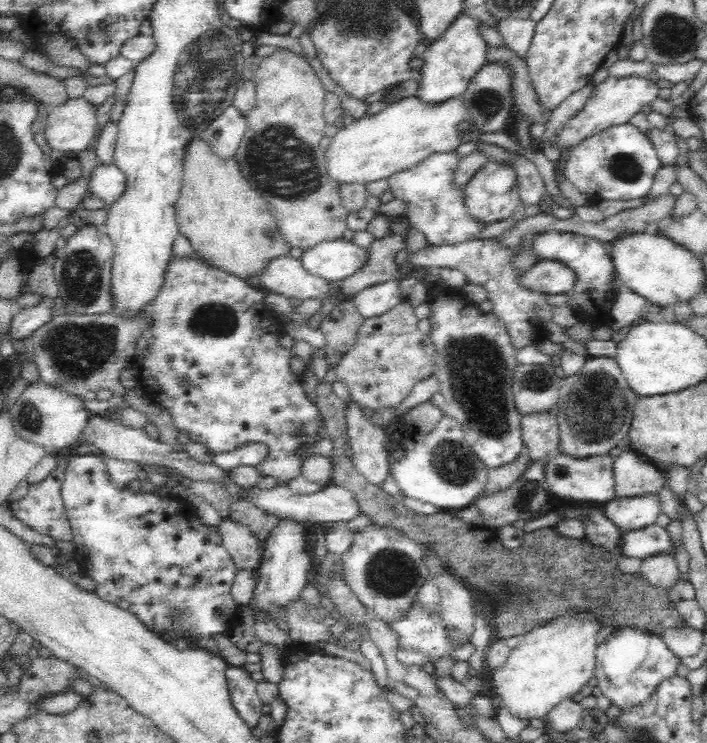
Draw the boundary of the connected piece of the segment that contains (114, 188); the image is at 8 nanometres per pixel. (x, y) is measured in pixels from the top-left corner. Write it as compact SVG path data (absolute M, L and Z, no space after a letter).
M96 165L89 180L88 191L103 200L105 205L114 204L127 189L124 172L114 165Z

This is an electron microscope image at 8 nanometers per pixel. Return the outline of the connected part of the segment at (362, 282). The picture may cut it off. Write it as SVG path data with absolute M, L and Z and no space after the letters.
M391 234L384 238L374 239L368 248L366 262L356 268L350 276L341 280L338 286L340 300L350 300L365 288L386 282L386 280L404 279L398 273L394 257L406 246L405 236Z

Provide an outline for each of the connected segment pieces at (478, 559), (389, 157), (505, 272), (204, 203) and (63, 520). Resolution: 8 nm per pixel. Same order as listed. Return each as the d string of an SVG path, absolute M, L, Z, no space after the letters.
M316 380L317 407L325 423L325 438L332 441L333 485L347 489L372 523L397 528L419 546L431 544L444 565L467 587L480 593L487 607L493 638L507 639L525 635L548 620L576 612L596 612L603 616L603 626L636 627L658 636L671 628L686 627L674 602L661 588L652 586L637 574L624 574L618 569L618 555L593 545L586 538L559 536L553 527L524 533L518 550L509 552L500 541L497 531L464 523L445 510L424 515L404 506L403 496L389 496L378 486L368 483L354 467L353 458L346 456L349 436L345 422L345 402L332 390L331 383Z
M417 96L402 97L379 112L364 115L342 127L325 150L327 171L334 180L348 184L370 184L387 179L395 172L412 168L431 154L455 151L462 144L458 126L460 122L469 122L467 114L468 108L461 97L440 104L424 102Z
M528 232L520 238L516 246L506 246L498 238L472 239L455 245L424 246L412 256L414 266L430 266L436 269L456 268L466 276L466 282L480 284L492 300L493 313L506 325L513 346L519 350L546 339L546 325L553 322L554 306L545 292L526 288L519 282L519 276L529 271L534 264L544 258L533 251L535 232Z
M193 136L184 148L183 182L175 216L179 234L188 238L207 264L239 276L253 287L258 281L250 278L260 274L266 262L290 252L267 202L242 176L237 158L220 158L201 136Z
M63 454L59 460L58 465L48 478L44 478L42 482L30 484L28 486L28 493L21 500L16 500L8 504L12 514L22 522L22 524L29 526L32 530L40 534L48 534L56 540L72 540L72 529L68 522L66 511L64 510L63 501L61 500L61 485L65 480L65 472L69 464L68 454Z

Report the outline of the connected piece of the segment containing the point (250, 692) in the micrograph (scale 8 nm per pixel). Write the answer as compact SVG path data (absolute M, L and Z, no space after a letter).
M229 665L224 670L226 685L232 706L240 715L240 718L250 727L257 726L260 716L262 716L263 703L256 692L257 682L252 679L248 671L242 666Z

